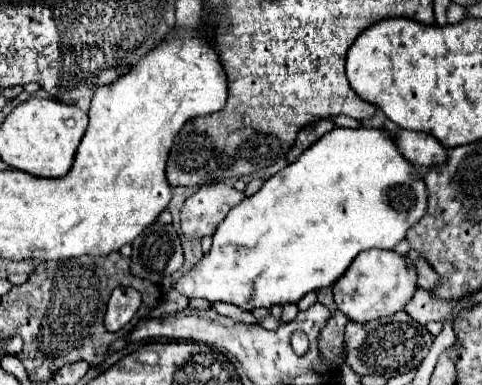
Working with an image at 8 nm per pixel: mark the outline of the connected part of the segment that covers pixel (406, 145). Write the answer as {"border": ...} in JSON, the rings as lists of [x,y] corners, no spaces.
{"border":[[[403,130],[395,136],[397,148],[401,154],[419,166],[431,166],[431,164],[443,164],[447,160],[447,148],[433,136],[425,132],[409,132]]]}

